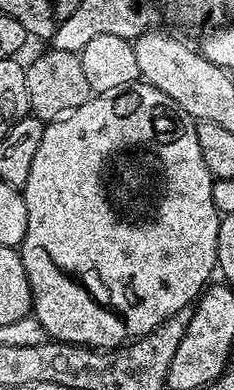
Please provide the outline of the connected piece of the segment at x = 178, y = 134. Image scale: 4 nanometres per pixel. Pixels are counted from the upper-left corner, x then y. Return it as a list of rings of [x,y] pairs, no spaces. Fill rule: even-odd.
[[[145,82],[131,84],[129,88],[119,91],[117,94],[98,94],[87,100],[84,106],[80,106],[74,112],[70,112],[67,116],[60,120],[51,120],[42,129],[42,137],[40,138],[40,146],[36,146],[36,154],[32,158],[32,170],[28,170],[28,178],[26,179],[26,187],[21,189],[20,195],[22,203],[26,205],[26,227],[20,237],[20,255],[22,257],[23,270],[26,272],[26,283],[29,291],[32,293],[32,316],[38,320],[45,335],[52,340],[58,340],[62,344],[81,344],[88,348],[119,348],[120,345],[131,340],[137,340],[138,337],[148,334],[152,330],[156,330],[156,326],[160,326],[160,322],[164,322],[168,318],[172,318],[172,314],[176,314],[176,310],[193,305],[197,301],[200,293],[207,287],[208,281],[211,279],[210,271],[213,273],[216,268],[218,258],[218,225],[211,222],[206,228],[206,223],[210,219],[213,221],[216,216],[214,206],[214,184],[210,171],[206,169],[205,164],[196,162],[196,148],[192,143],[192,136],[185,132],[176,121],[170,117],[172,113],[171,105],[168,103],[164,94],[160,94],[160,90],[156,90],[156,86]]]

